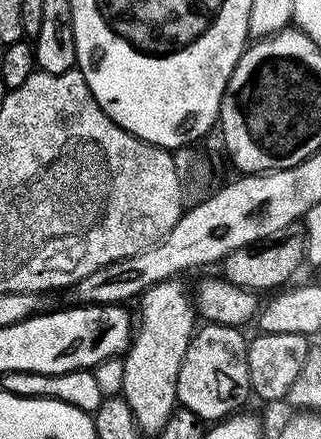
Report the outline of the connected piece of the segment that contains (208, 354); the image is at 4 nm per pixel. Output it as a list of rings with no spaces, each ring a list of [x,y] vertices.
[[[207,323],[196,330],[191,336],[191,344],[185,353],[185,361],[181,361],[181,373],[177,377],[178,406],[189,409],[189,413],[197,413],[197,417],[204,421],[222,421],[242,408],[239,406],[246,401],[247,395],[249,399],[252,389],[247,356],[249,339],[241,332],[243,331],[238,326],[227,327],[217,323]]]

